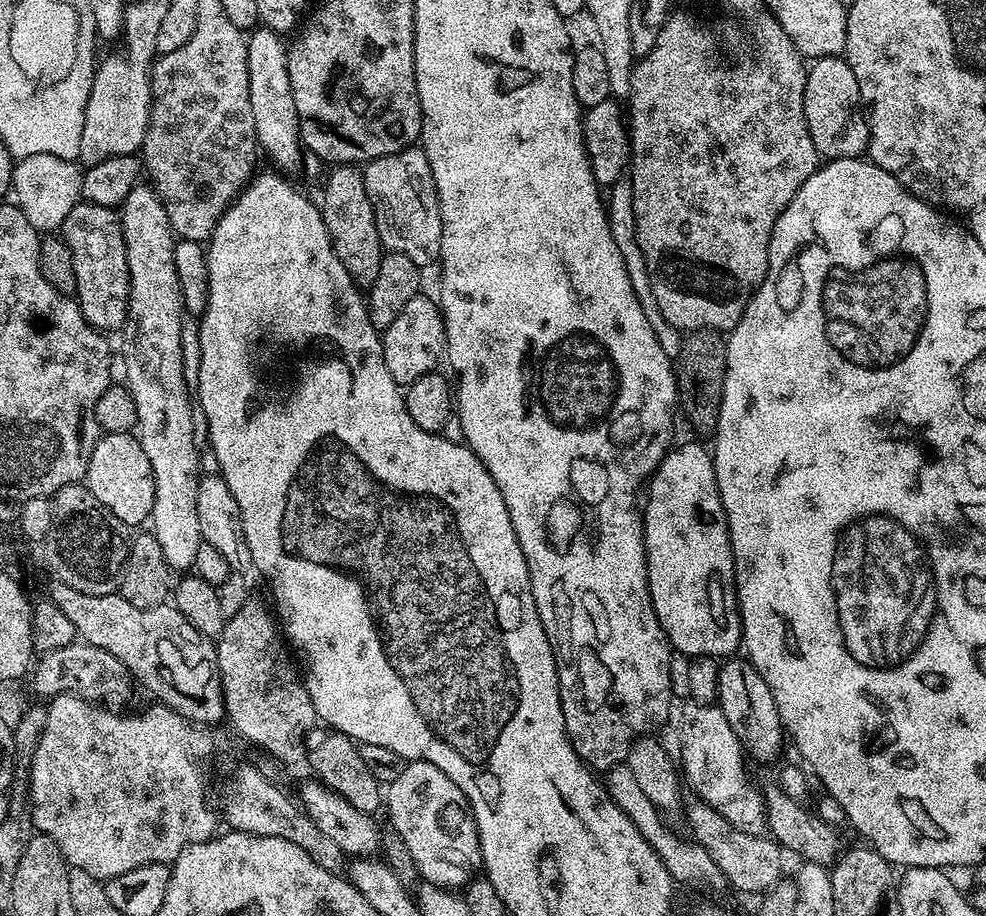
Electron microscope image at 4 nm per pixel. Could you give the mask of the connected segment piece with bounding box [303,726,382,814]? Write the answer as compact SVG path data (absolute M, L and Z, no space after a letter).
M317 726L304 737L303 755L308 756L308 764L313 768L315 779L325 784L330 790L337 792L354 810L372 814L382 804L382 784L374 774L370 774L370 766L362 762L357 741L352 737L337 732L335 728Z

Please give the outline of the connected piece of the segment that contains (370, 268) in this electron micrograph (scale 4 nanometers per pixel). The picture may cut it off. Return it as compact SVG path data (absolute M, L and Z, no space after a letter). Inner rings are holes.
M341 164L331 171L324 184L324 201L321 199L318 204L320 213L342 266L346 266L357 284L371 286L378 274L378 266L382 266L386 249L378 238L378 226L374 222L370 198L366 194L363 171L351 164Z

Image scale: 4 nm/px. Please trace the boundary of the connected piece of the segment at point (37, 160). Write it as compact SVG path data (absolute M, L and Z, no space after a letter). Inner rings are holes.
M34 154L21 157L12 170L11 195L23 210L30 224L39 232L54 232L70 210L81 203L83 169L77 161L60 159L56 155Z

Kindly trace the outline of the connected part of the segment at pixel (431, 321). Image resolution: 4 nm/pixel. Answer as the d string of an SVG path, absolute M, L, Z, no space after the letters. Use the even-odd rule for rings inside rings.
M418 294L406 302L402 314L390 322L388 328L383 329L384 361L386 370L390 370L390 378L394 378L397 386L413 384L418 378L422 378L428 372L435 372L441 366L446 356L446 341L444 339L444 313L440 311L439 303L431 295Z

